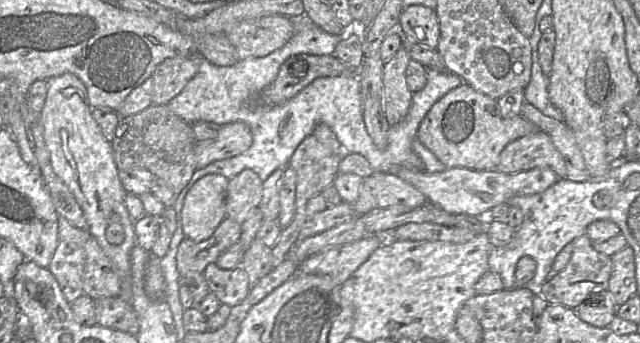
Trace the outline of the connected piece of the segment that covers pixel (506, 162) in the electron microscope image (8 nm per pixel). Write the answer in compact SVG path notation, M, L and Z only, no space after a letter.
M541 131L530 133L507 144L500 154L496 169L503 173L516 174L538 167L550 168L556 173L558 179L566 177L565 162L561 154L555 148L550 137Z

